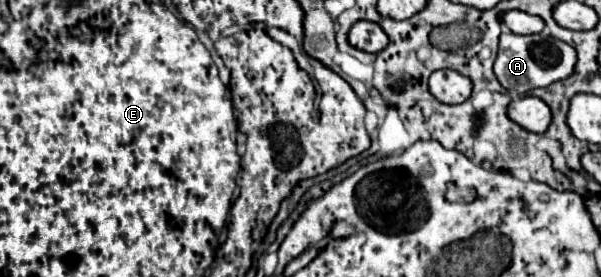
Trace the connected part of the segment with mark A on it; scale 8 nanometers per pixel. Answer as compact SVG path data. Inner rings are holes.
M503 32L499 38L495 76L505 90L515 90L519 94L525 94L533 88L543 88L571 76L575 60L577 60L575 50L553 36L545 36L543 40L541 34L523 36L523 34L513 34L513 32Z

